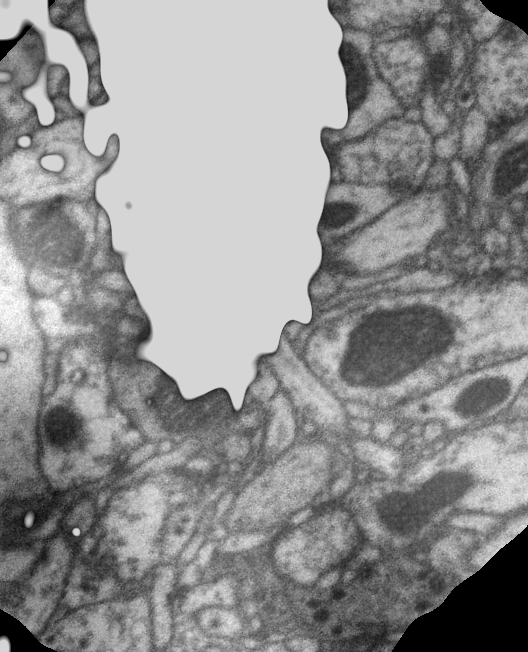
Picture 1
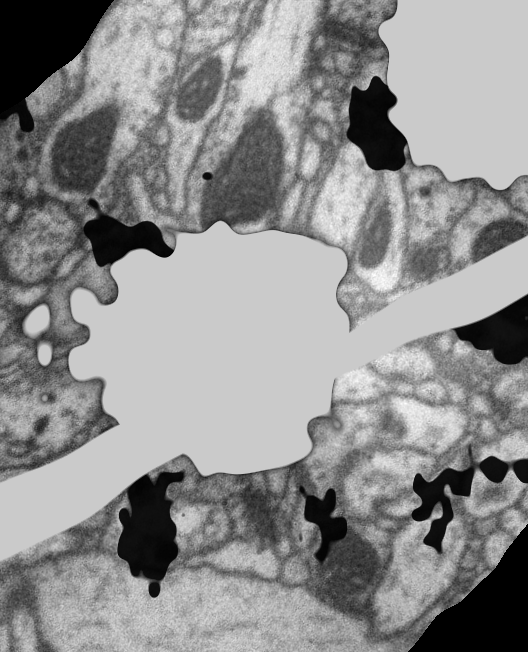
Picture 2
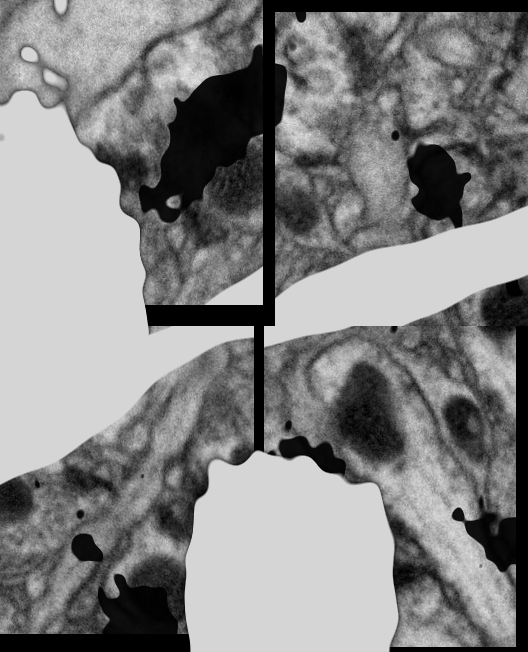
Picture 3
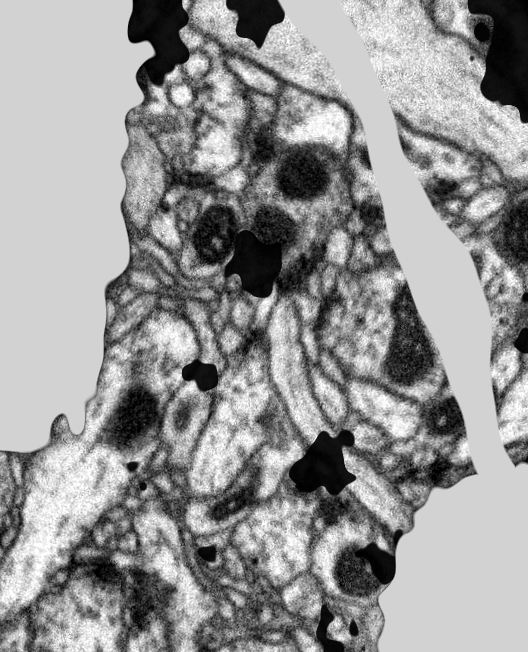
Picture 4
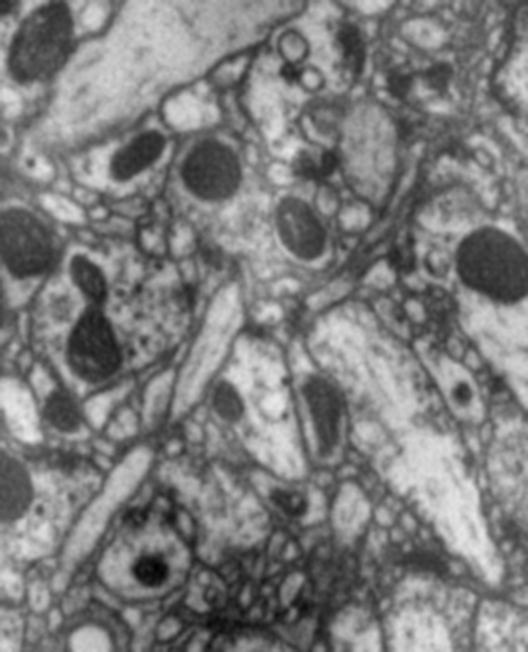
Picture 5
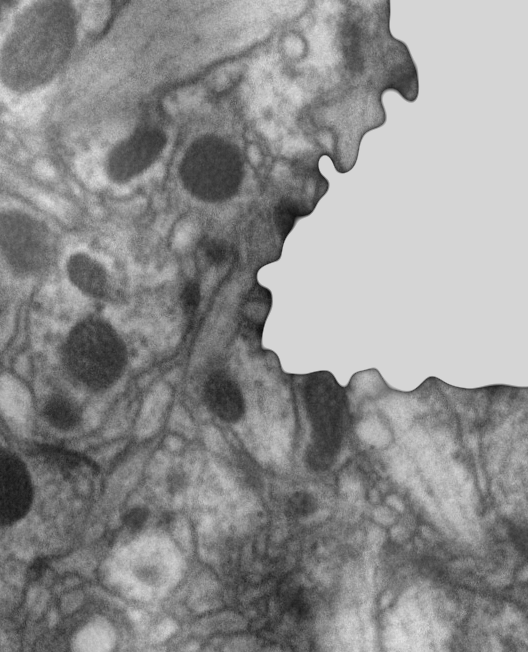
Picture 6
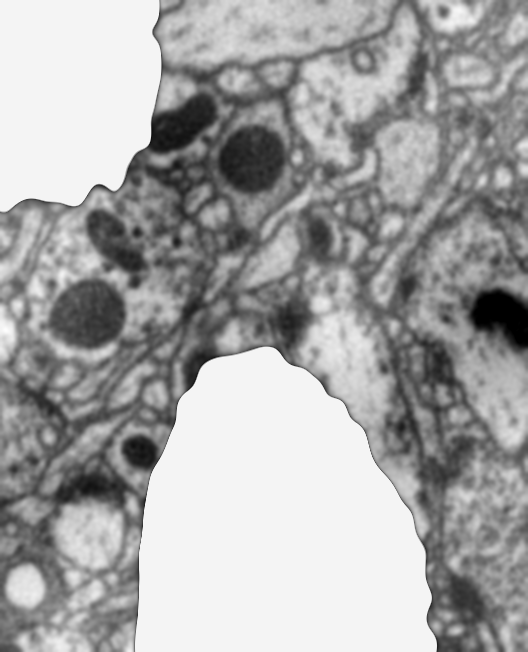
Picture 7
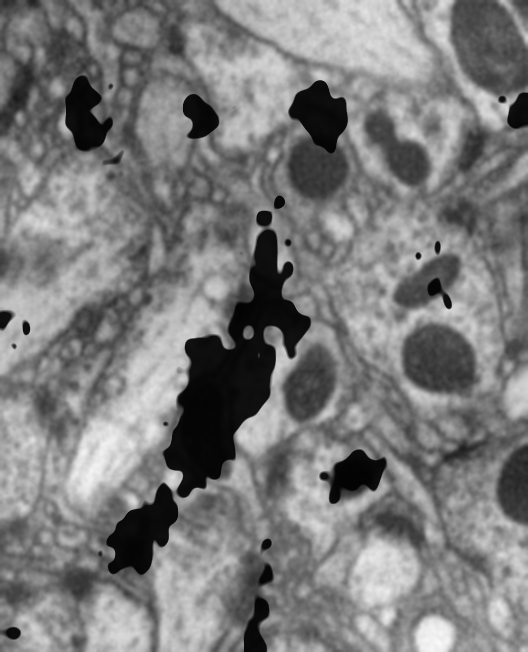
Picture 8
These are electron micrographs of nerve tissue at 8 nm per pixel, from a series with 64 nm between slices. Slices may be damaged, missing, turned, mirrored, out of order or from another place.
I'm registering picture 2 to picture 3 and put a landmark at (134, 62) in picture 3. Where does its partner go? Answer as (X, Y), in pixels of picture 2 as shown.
(182, 570)

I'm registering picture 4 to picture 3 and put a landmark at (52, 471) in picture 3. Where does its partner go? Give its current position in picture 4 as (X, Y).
(463, 462)

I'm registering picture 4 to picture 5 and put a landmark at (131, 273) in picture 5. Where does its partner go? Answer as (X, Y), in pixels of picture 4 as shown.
(376, 281)

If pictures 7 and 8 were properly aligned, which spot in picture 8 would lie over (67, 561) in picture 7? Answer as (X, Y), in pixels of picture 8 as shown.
(397, 602)

